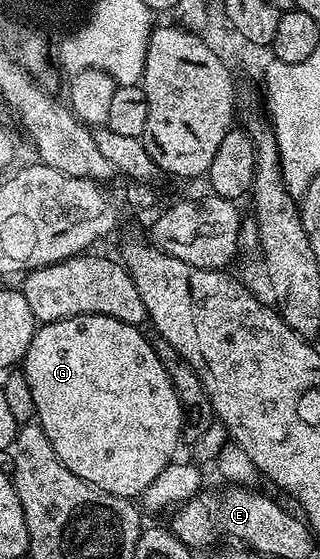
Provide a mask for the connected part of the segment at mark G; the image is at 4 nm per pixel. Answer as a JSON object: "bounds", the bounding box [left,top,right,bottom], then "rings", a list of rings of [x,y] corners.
{"bounds":[21,316,183,498],"rings":[[[70,316],[64,320],[54,320],[48,324],[40,323],[33,334],[33,342],[29,342],[29,350],[23,355],[21,371],[29,382],[29,390],[33,390],[33,402],[37,423],[43,427],[43,433],[49,438],[53,450],[57,450],[57,458],[65,462],[77,478],[97,486],[114,496],[126,496],[128,498],[142,497],[144,490],[165,470],[165,466],[176,459],[175,451],[181,445],[181,429],[183,426],[183,408],[179,405],[177,394],[173,390],[173,382],[161,366],[161,358],[153,350],[150,339],[139,333],[140,329],[133,324],[126,324],[117,318],[108,316]]]}

